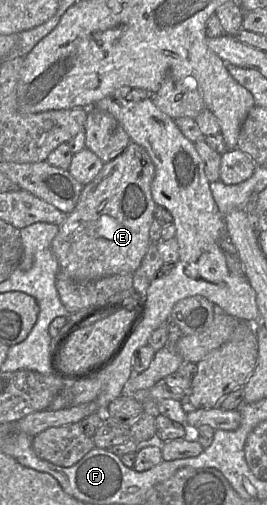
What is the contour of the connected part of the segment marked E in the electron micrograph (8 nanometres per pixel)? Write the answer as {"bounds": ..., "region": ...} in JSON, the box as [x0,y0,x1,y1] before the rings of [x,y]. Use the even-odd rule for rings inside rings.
{"bounds":[52,141,156,282],"region":[[[132,141],[121,154],[103,164],[98,175],[84,185],[74,210],[58,225],[58,232],[52,241],[52,251],[60,271],[77,282],[93,281],[115,274],[134,274],[150,245],[149,230],[156,207],[151,193],[154,176],[155,166],[149,154]]]}

